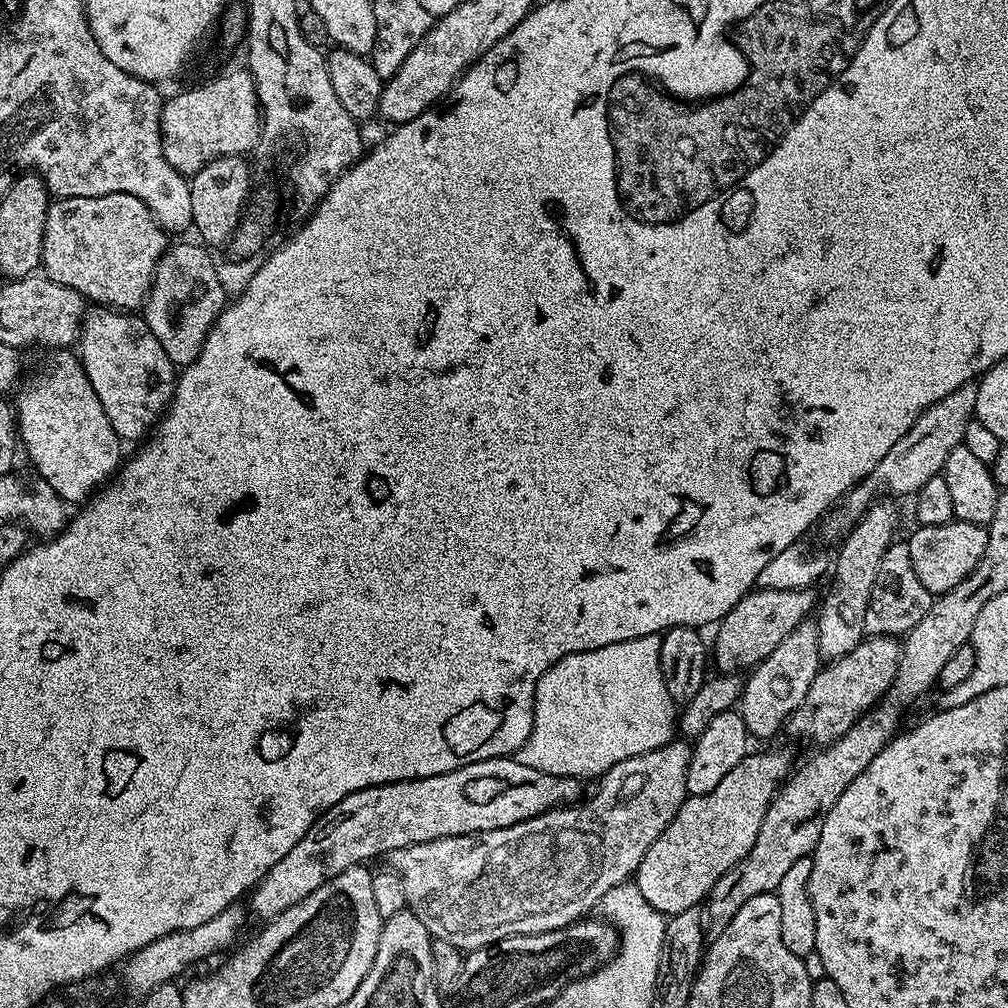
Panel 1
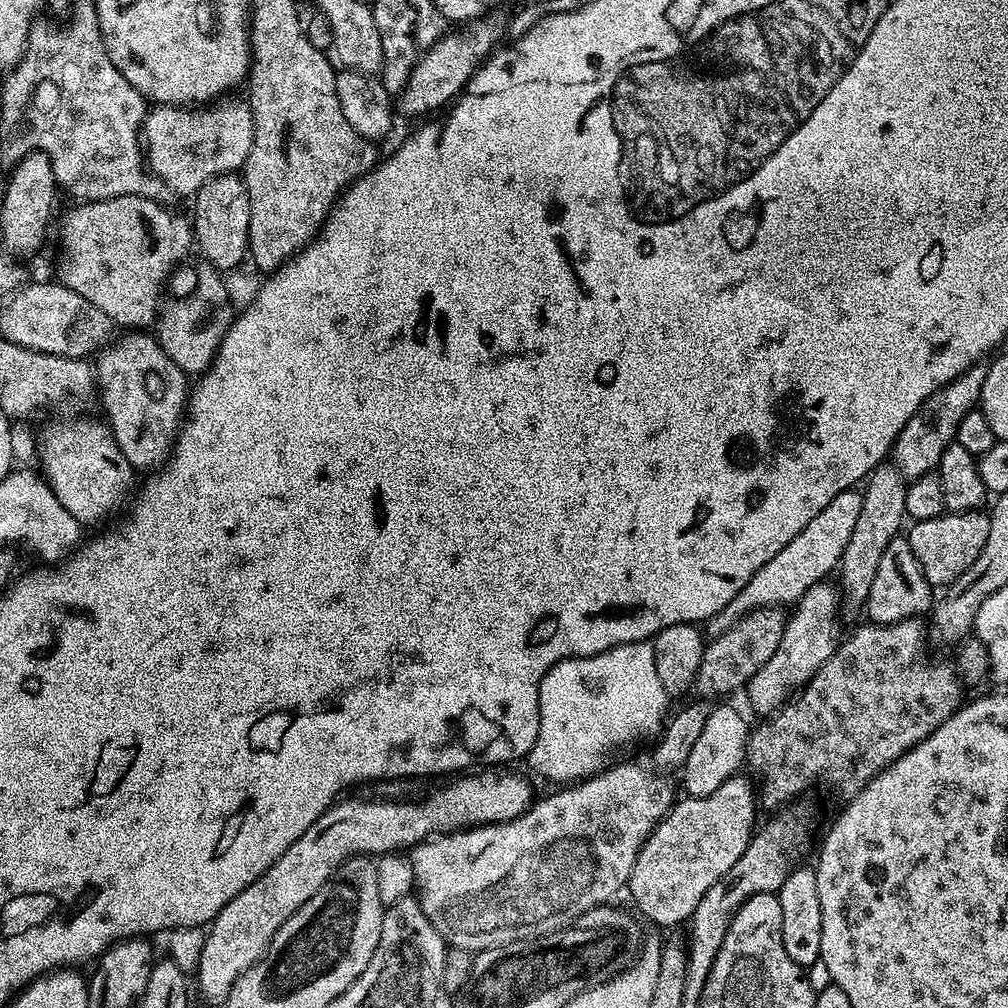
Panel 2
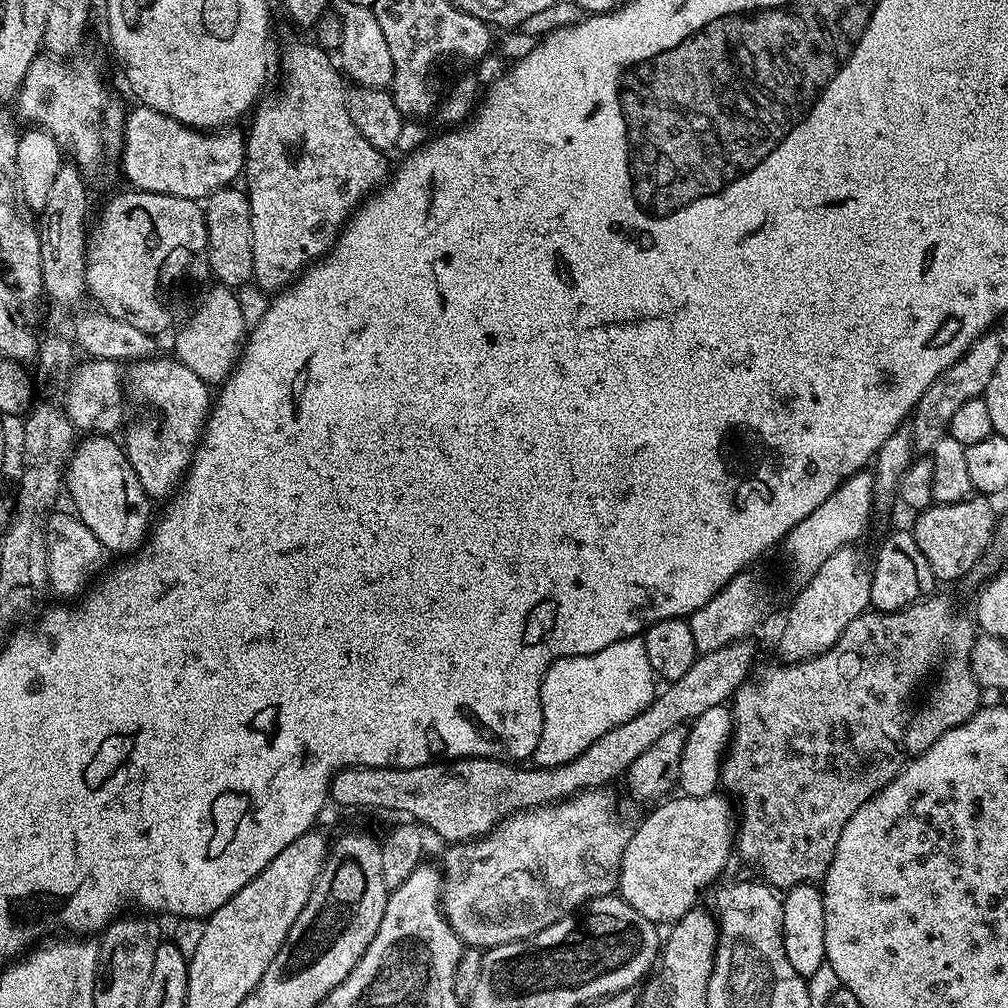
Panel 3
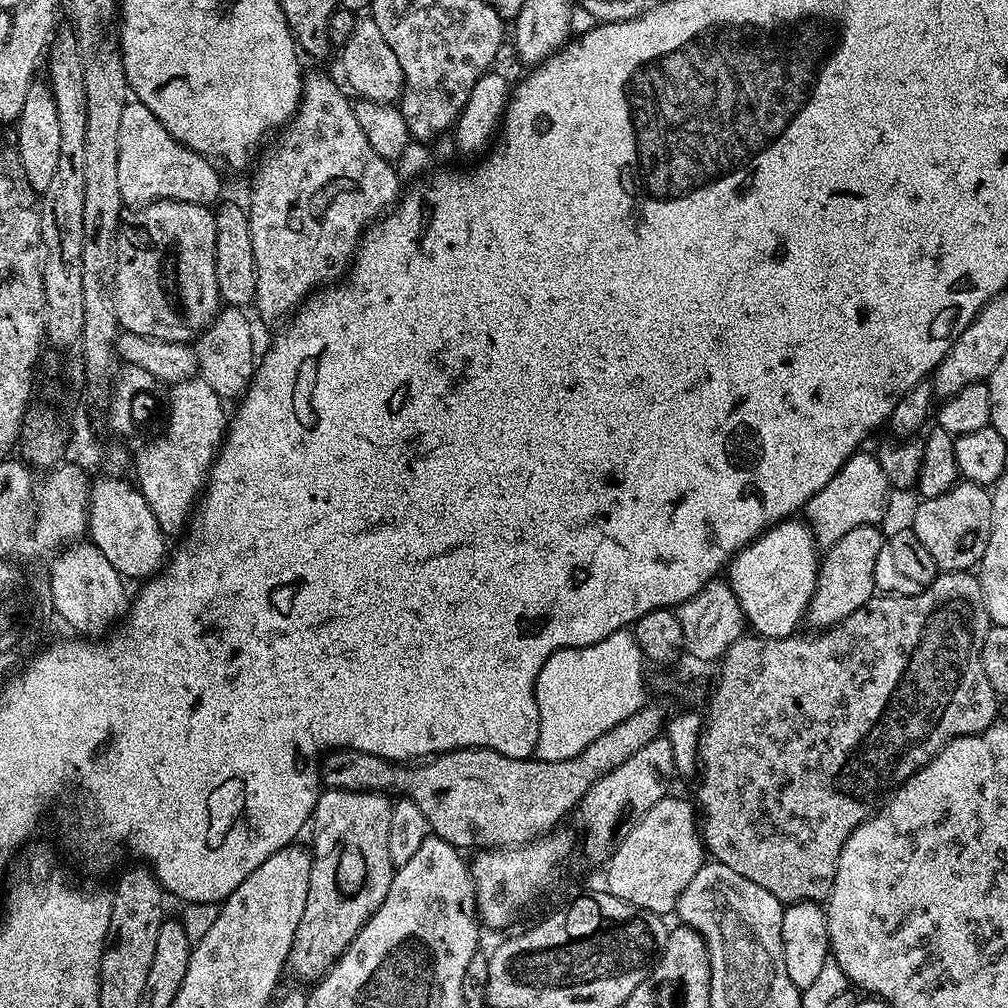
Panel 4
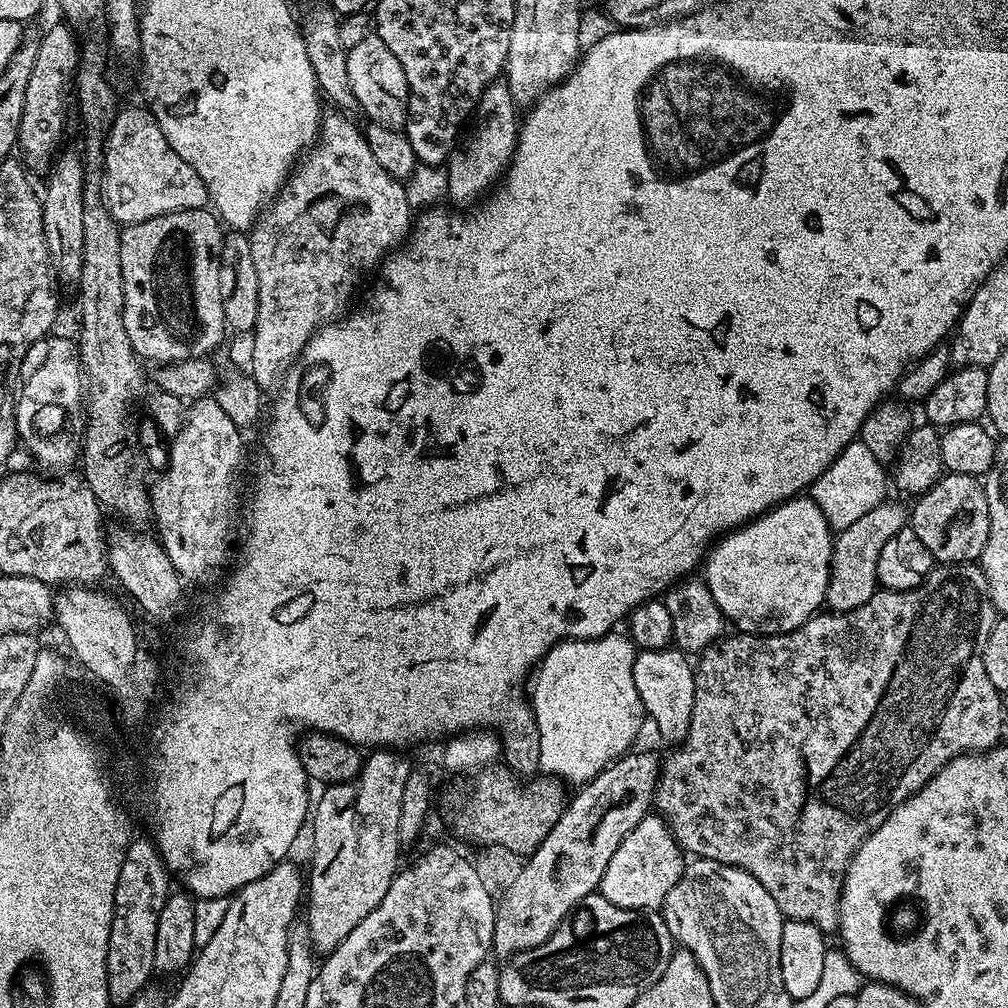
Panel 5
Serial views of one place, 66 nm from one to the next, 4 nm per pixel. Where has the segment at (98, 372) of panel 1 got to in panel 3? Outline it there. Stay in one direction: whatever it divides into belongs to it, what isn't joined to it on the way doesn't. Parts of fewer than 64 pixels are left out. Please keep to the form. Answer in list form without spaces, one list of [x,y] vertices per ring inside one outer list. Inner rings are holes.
[[[175,358],[160,359],[137,360],[129,363],[126,368],[127,395],[131,399],[133,396],[138,403],[153,408],[157,416],[150,417],[145,424],[140,424],[137,428],[130,429],[131,427],[129,427],[127,429],[128,437],[122,440],[122,447],[128,456],[130,466],[134,470],[134,474],[138,474],[138,482],[142,482],[142,486],[150,498],[157,498],[156,496],[168,498],[179,489],[188,467],[192,465],[192,453],[196,451],[200,437],[204,434],[204,422],[214,403],[213,393],[208,393],[210,385],[194,374],[189,367],[180,364],[179,360]]]

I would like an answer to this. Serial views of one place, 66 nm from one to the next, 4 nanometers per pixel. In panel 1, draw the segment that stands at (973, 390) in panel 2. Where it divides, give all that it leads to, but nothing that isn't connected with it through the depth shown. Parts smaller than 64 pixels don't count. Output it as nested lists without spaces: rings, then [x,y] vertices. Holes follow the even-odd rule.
[[[973,383],[964,384],[958,390],[954,390],[953,394],[942,398],[942,401],[934,402],[934,406],[925,410],[918,422],[914,422],[914,426],[910,426],[910,430],[906,430],[906,434],[902,434],[902,438],[898,438],[894,446],[890,446],[886,458],[882,458],[882,462],[878,462],[878,466],[870,470],[868,477],[850,489],[840,506],[844,508],[837,507],[827,517],[829,530],[843,533],[859,520],[860,515],[877,498],[901,498],[900,496],[908,495],[911,497],[920,492],[922,486],[930,482],[930,478],[941,475],[946,466],[946,458],[950,458],[950,450],[964,443],[966,428],[974,421],[976,415],[976,404],[977,392]]]

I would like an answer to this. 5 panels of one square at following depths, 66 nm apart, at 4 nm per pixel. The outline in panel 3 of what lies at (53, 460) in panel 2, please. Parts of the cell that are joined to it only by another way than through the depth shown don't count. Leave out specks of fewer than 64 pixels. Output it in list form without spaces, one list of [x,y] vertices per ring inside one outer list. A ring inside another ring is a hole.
[[[92,434],[89,435],[89,440],[82,439],[75,445],[74,451],[68,459],[67,467],[63,470],[63,487],[66,489],[66,496],[68,492],[68,496],[72,499],[72,504],[74,507],[75,515],[79,516],[80,521],[83,522],[86,526],[90,526],[90,534],[94,534],[94,538],[98,538],[98,542],[102,547],[104,547],[105,553],[112,554],[112,552],[124,552],[120,554],[131,554],[137,549],[139,549],[140,545],[144,543],[145,540],[148,539],[148,534],[150,531],[150,525],[154,520],[154,512],[152,516],[152,504],[153,501],[146,494],[146,490],[142,486],[142,482],[138,482],[138,474],[134,474],[134,470],[130,466],[130,462],[128,461],[127,454],[124,453],[123,447],[119,443],[116,444],[111,435],[108,434]]]

